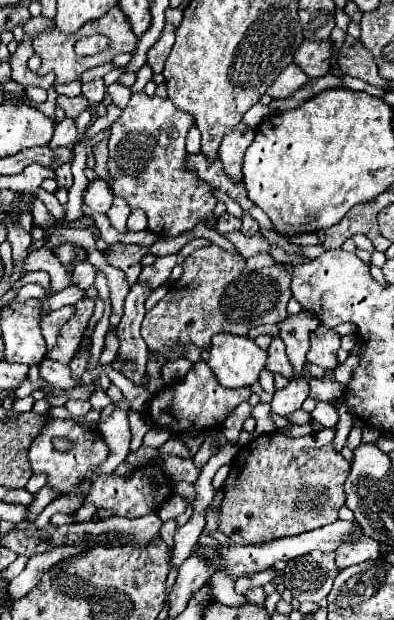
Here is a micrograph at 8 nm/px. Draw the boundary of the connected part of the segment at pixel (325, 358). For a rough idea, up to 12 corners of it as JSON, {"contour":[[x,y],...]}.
{"contour":[[333,328],[311,332],[307,362],[325,370],[337,366],[339,338]]}

